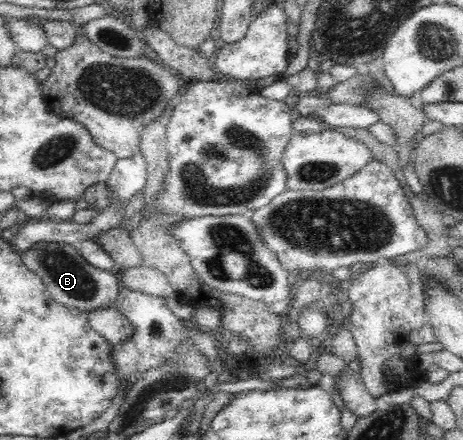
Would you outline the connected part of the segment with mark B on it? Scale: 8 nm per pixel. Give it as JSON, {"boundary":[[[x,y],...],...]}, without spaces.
{"boundary":[[[37,243],[20,254],[25,267],[43,280],[48,295],[58,303],[85,312],[115,307],[120,293],[119,279],[111,271],[103,271],[89,264],[78,246],[65,243]]]}

